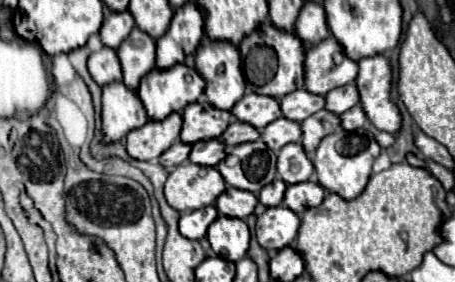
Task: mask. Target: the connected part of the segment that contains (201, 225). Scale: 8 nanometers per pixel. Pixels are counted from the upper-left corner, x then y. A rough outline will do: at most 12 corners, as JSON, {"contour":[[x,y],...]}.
{"contour":[[215,207],[181,215],[179,233],[199,241],[219,217]]}

